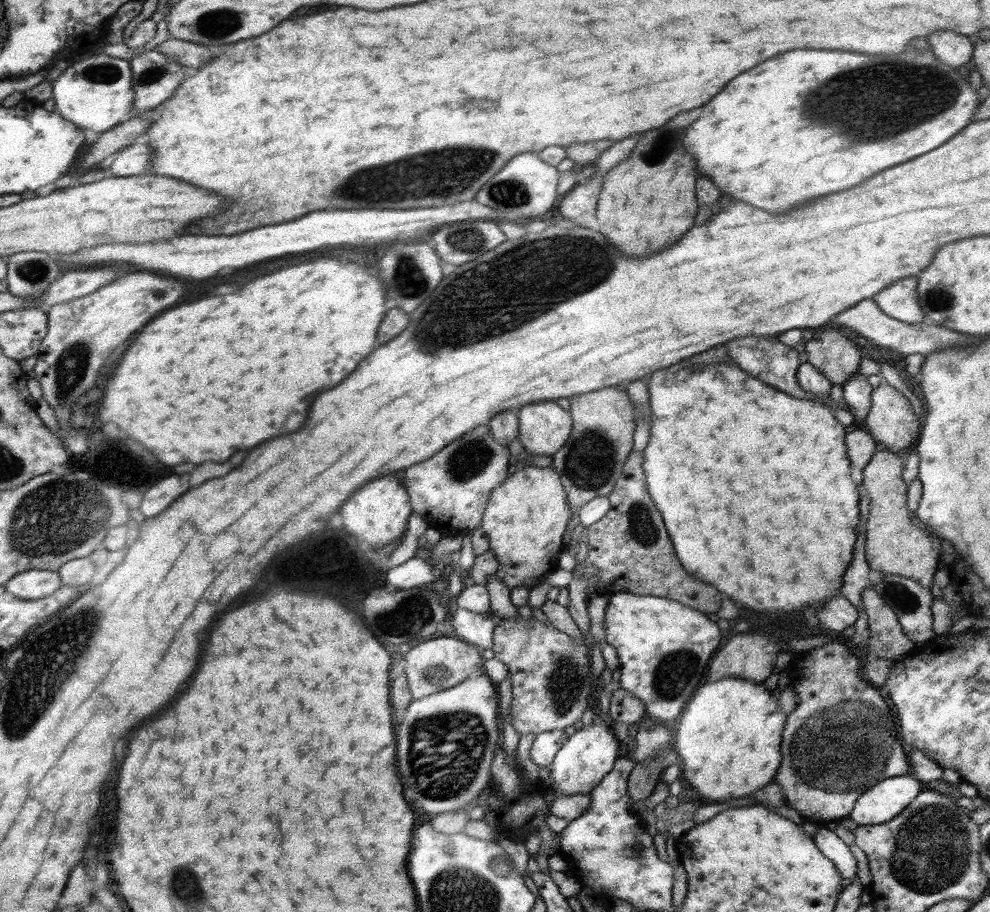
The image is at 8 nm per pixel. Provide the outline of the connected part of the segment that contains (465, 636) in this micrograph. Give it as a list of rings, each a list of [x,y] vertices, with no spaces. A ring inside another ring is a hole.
[[[457,606],[448,619],[452,620],[454,632],[460,640],[478,647],[481,651],[492,649],[494,627],[498,623],[493,614],[480,615]]]

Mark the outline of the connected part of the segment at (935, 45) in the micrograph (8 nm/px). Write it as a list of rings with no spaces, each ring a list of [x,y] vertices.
[[[936,32],[928,38],[934,56],[950,68],[964,66],[973,55],[974,42],[954,32]]]

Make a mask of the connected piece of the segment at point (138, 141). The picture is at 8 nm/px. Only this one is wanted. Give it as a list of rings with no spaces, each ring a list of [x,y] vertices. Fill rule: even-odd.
[[[146,134],[132,139],[127,146],[122,148],[122,151],[118,151],[118,158],[109,167],[112,174],[122,177],[149,174],[152,150],[147,144]]]

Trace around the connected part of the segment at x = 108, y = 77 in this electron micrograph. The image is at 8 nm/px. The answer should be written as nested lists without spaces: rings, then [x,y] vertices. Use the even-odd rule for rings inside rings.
[[[103,52],[72,63],[54,81],[52,98],[60,116],[82,130],[106,132],[132,116],[134,92],[129,60],[114,58]]]

